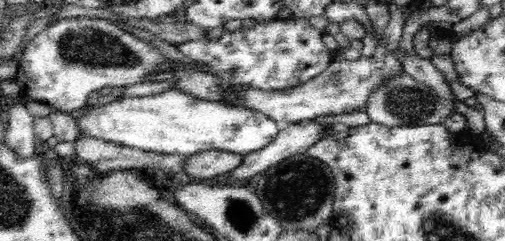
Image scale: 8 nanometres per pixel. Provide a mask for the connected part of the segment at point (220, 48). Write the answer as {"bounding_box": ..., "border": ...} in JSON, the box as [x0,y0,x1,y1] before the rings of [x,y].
{"bounding_box":[176,16,333,90],"border":[[[290,16],[257,22],[252,28],[224,32],[218,40],[181,42],[176,48],[214,70],[223,82],[257,90],[288,90],[322,74],[333,60],[333,51],[322,41],[322,31],[312,28],[306,18]]]}

